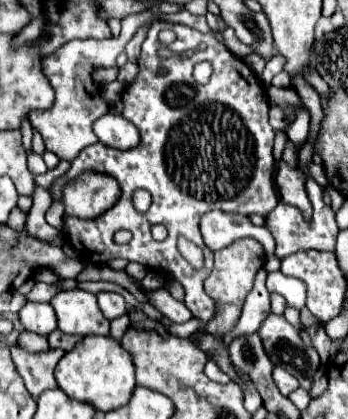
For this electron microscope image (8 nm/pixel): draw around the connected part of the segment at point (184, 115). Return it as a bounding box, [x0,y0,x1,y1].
[53,21,279,321]

